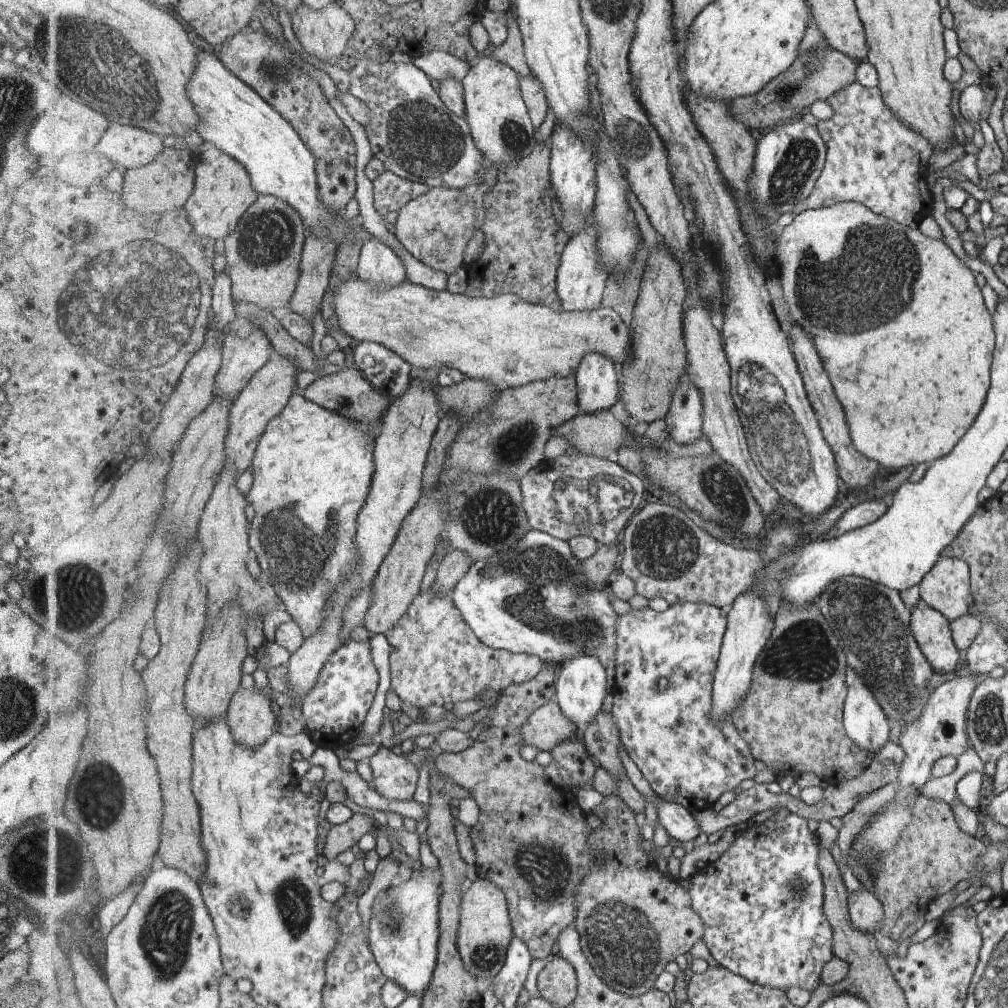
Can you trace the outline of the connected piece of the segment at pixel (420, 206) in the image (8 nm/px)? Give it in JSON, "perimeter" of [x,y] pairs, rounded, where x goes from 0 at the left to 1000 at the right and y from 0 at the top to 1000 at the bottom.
{"perimeter":[[[444,185],[429,187],[395,209],[392,222],[394,238],[422,263],[446,274],[451,272],[459,265],[461,248],[475,224],[469,195],[467,188]]]}

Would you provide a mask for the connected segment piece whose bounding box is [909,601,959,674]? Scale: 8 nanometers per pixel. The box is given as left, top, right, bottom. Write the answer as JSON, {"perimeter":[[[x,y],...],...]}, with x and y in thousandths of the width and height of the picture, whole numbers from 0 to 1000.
{"perimeter":[[[914,596],[908,603],[904,603],[902,611],[902,625],[911,636],[912,644],[923,657],[924,663],[931,669],[943,667],[949,659],[951,647],[945,641],[945,633],[941,631],[941,621],[938,612]]]}

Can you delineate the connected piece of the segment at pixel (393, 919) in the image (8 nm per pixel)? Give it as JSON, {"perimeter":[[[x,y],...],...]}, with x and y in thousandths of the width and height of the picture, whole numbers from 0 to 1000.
{"perimeter":[[[420,860],[419,863],[410,864],[406,873],[393,872],[386,880],[384,889],[377,889],[369,900],[370,908],[365,921],[368,943],[385,973],[394,974],[394,978],[400,978],[405,988],[410,988],[410,986],[420,988],[420,982],[426,980],[435,956],[438,895],[436,881],[438,880],[438,874],[439,870],[436,861]]]}

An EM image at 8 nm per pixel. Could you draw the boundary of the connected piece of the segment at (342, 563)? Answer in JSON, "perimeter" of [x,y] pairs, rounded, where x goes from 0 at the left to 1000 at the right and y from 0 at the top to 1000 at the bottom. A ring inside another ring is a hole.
{"perimeter":[[[296,390],[289,395],[288,401],[285,401],[281,410],[265,421],[263,431],[259,433],[259,437],[253,444],[253,452],[249,458],[250,479],[243,491],[243,496],[245,496],[243,509],[248,517],[247,543],[252,548],[260,570],[266,573],[263,577],[273,583],[275,591],[279,593],[283,601],[283,606],[288,609],[292,617],[295,617],[295,621],[299,621],[303,634],[309,633],[311,629],[314,629],[318,625],[322,611],[326,611],[330,587],[336,587],[336,583],[340,583],[340,579],[344,579],[344,575],[348,575],[350,571],[356,569],[356,554],[360,554],[360,548],[356,548],[356,542],[354,542],[354,516],[360,507],[360,502],[364,499],[372,471],[371,441],[372,435],[367,431],[366,425],[362,421],[359,422],[358,419],[352,419],[352,417],[338,413],[334,409],[328,409],[328,407],[306,397],[301,390]]]}

